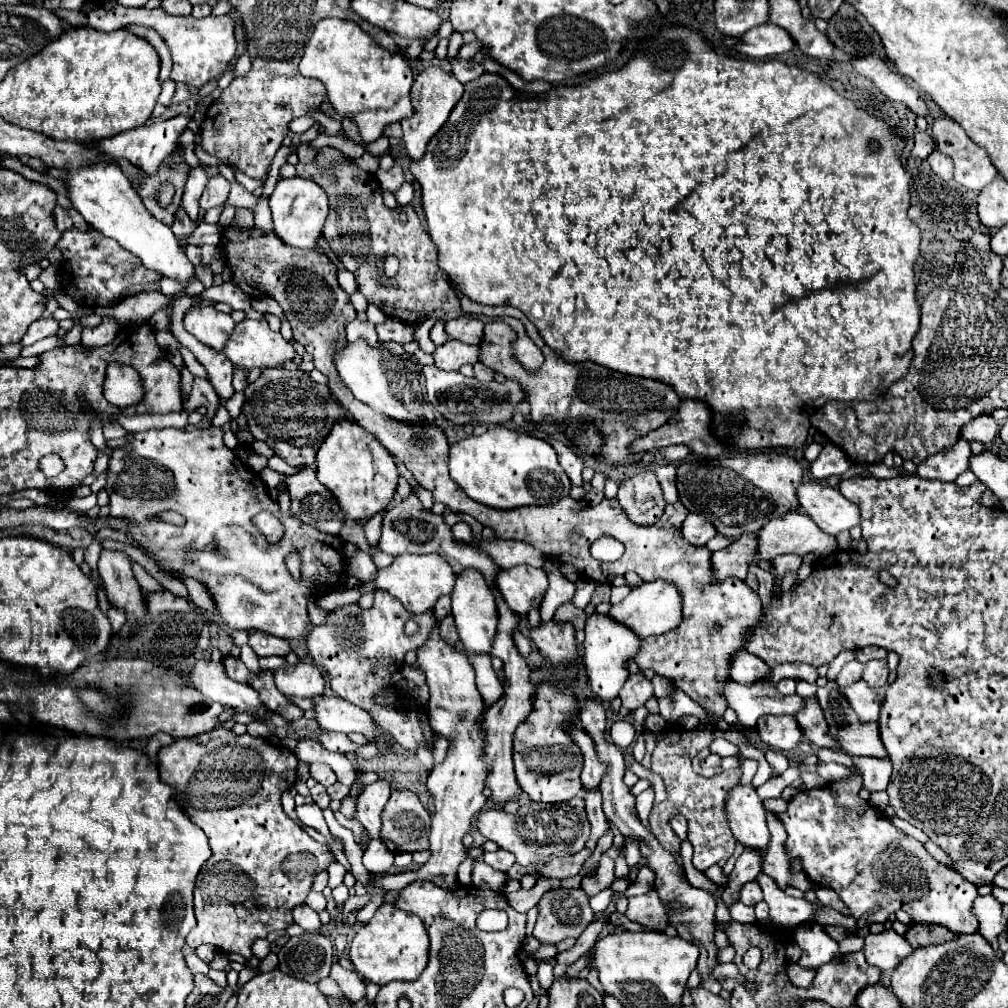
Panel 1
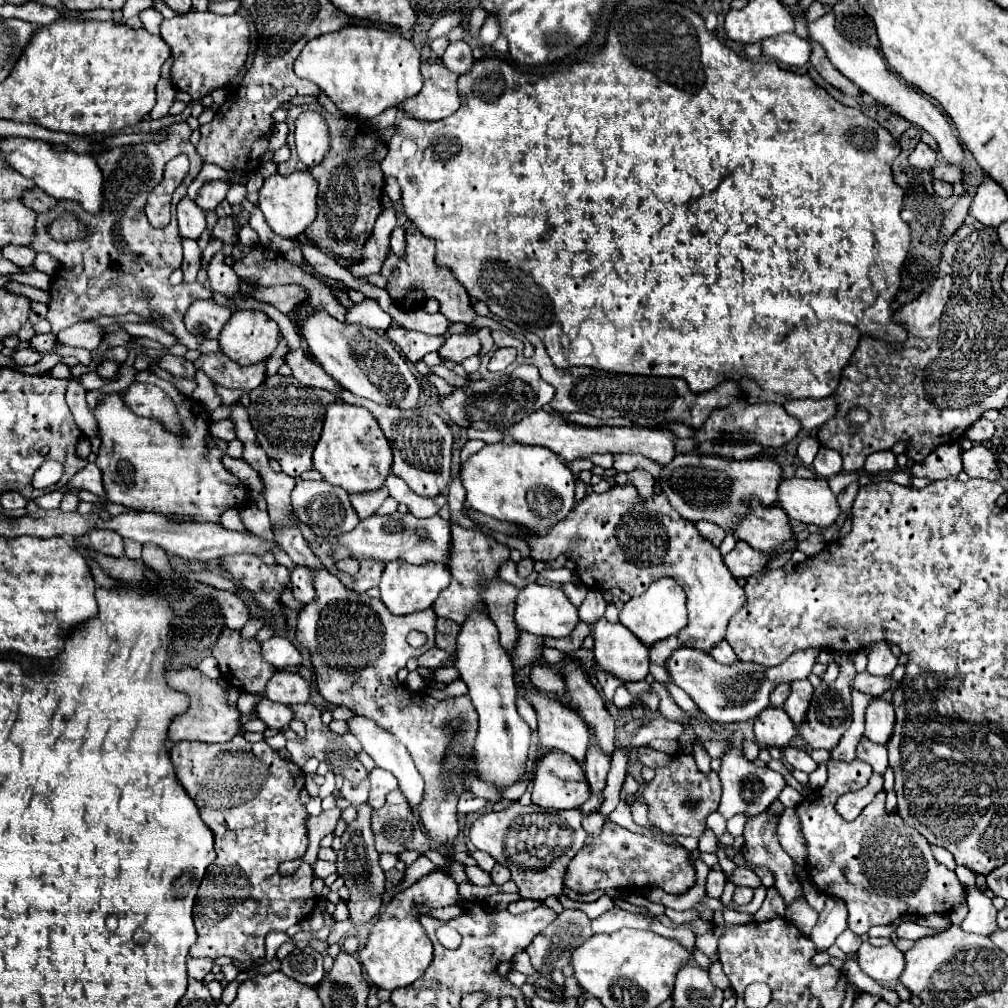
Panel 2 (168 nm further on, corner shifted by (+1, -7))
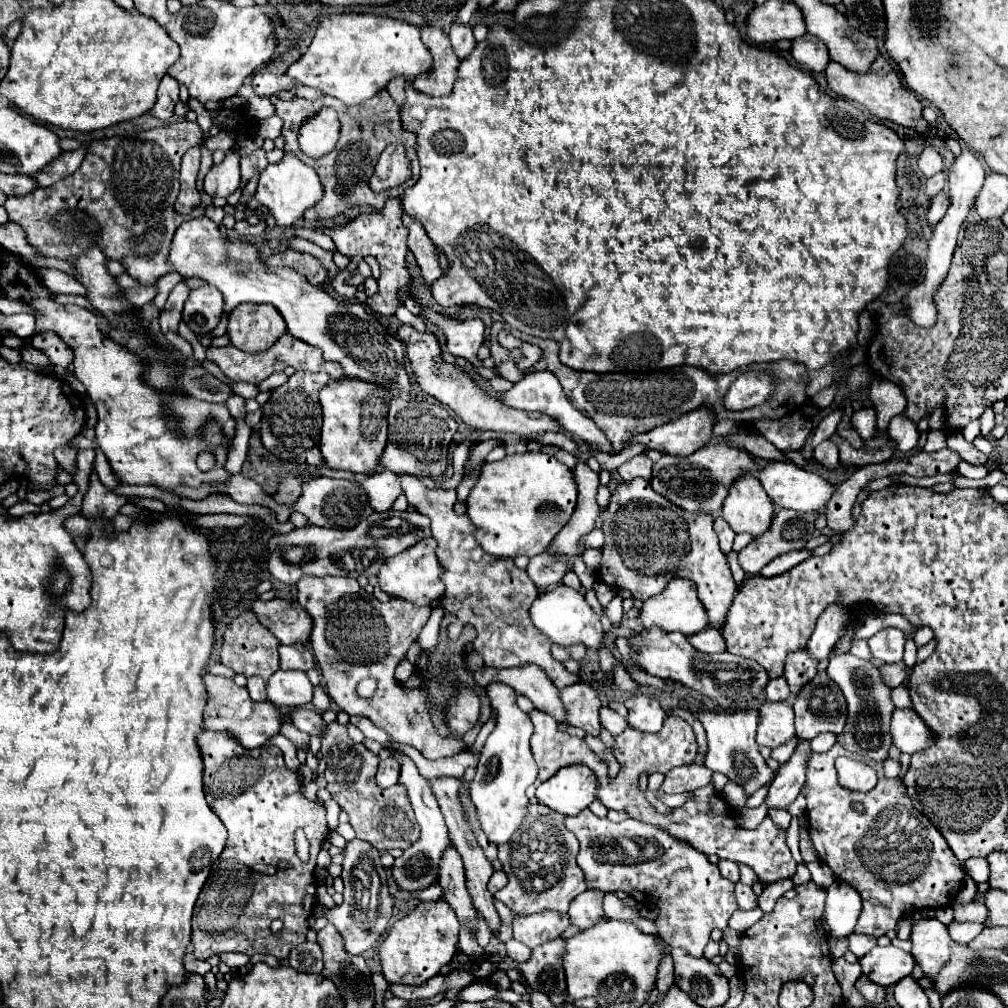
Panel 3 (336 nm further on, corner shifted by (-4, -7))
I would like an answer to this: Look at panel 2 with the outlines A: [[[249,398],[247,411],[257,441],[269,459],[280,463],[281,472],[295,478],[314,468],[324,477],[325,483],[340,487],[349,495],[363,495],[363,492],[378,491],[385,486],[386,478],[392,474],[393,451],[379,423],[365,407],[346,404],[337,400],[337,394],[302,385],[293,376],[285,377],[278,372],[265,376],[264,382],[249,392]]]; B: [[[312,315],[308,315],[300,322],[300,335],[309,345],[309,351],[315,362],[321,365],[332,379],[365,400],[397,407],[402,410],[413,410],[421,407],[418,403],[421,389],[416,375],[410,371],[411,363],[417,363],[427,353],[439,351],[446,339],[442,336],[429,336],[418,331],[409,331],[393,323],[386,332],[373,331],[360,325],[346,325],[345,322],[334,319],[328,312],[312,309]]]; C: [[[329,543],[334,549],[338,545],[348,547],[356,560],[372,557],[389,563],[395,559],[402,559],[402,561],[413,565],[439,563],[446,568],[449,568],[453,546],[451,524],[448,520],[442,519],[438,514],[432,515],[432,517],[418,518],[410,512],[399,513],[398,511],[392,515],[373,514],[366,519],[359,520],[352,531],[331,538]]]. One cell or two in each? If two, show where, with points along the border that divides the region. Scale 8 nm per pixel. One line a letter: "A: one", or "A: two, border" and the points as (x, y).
A: two, border (337, 400), (331, 402), (324, 412), (323, 425), (313, 449), (313, 467)
B: two, border (385, 332), (384, 334), (392, 344), (409, 361)
C: one

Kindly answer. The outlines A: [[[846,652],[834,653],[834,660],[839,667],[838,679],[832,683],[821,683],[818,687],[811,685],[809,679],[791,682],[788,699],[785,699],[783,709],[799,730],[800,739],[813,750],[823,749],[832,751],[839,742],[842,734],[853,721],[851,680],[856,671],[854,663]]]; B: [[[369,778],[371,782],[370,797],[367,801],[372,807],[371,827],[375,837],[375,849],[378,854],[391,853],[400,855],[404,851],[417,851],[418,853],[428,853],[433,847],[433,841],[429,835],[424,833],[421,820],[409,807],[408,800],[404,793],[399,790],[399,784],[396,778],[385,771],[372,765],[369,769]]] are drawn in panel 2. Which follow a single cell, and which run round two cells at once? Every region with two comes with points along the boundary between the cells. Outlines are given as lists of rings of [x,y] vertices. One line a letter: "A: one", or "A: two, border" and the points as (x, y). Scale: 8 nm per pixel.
A: two, border (815, 687), (812, 691), (804, 722), (799, 728)
B: two, border (397, 789), (392, 790), (384, 799), (384, 803), (379, 808), (373, 810)

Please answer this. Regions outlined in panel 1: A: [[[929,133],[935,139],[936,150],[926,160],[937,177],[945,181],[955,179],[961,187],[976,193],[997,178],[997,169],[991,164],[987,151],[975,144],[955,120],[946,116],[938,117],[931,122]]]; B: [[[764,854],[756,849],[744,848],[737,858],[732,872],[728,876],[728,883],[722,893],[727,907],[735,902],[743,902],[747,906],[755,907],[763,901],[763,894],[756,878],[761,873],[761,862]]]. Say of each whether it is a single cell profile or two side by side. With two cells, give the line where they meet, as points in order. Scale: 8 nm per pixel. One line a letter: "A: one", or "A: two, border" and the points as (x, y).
A: two, border (936, 150), (938, 149), (945, 153), (951, 159), (954, 178)
B: two, border (755, 880), (749, 880), (740, 887), (740, 900)

